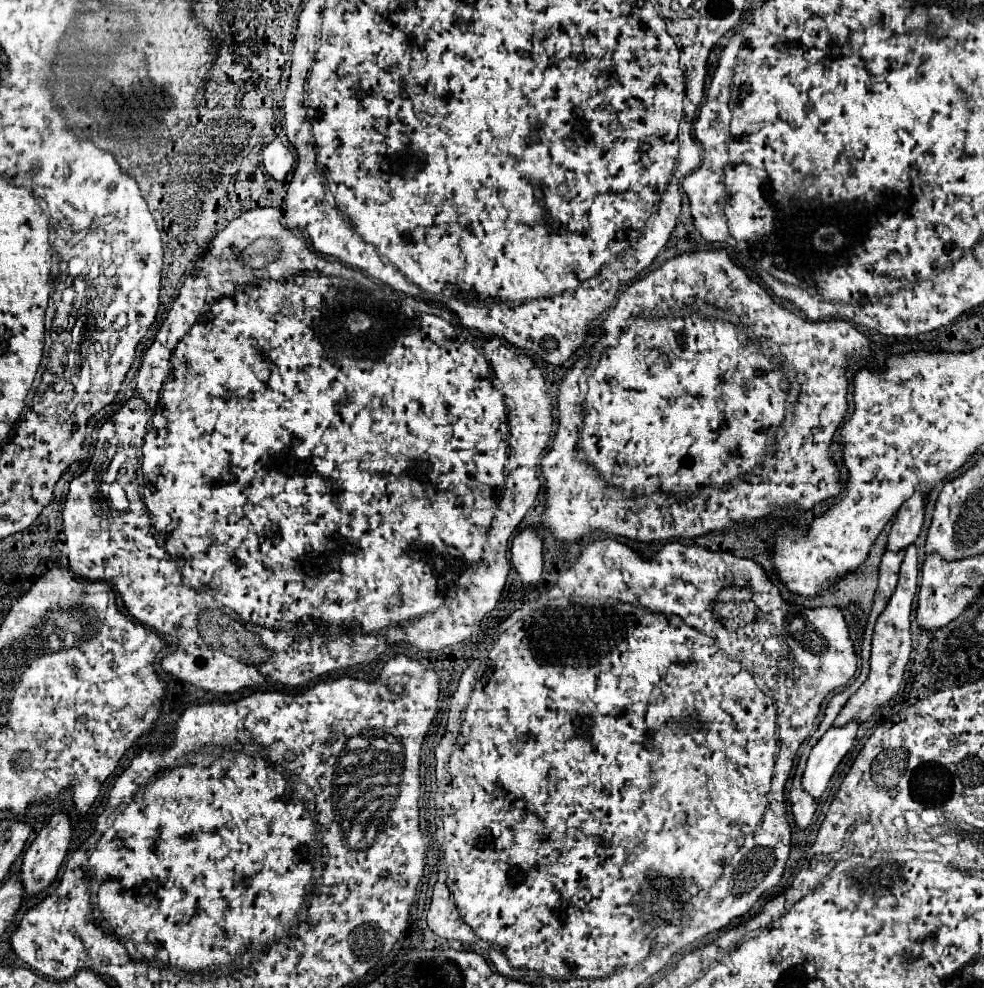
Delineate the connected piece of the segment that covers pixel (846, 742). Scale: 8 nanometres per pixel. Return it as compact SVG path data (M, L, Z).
M850 720L844 726L830 726L830 730L826 730L826 734L812 748L806 770L804 770L802 786L814 798L820 798L822 792L826 790L836 766L850 750L856 738L858 726L860 724L856 720Z

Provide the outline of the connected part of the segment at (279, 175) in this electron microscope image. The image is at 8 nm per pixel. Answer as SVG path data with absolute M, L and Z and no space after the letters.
M280 138L272 140L272 142L264 148L262 158L264 158L262 164L264 164L266 172L268 172L274 180L284 180L286 174L292 170L294 162L296 162L292 150L290 150L286 144L282 144Z

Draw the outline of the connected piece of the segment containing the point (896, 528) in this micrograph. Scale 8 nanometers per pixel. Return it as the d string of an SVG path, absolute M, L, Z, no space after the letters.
M916 490L912 498L908 498L892 524L892 532L888 536L888 550L902 550L910 546L922 528L924 522L924 508L926 508L926 494L922 490Z

